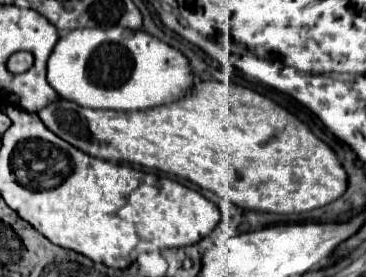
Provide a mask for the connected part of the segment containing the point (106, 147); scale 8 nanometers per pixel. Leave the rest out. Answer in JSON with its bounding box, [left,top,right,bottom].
[38,81,348,215]

